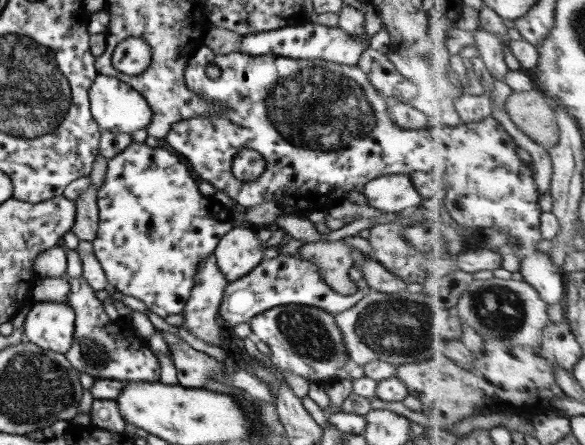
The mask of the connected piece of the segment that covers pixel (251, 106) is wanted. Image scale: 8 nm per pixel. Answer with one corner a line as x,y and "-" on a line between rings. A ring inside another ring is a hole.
206,46
200,47
187,61
185,69
183,72
183,83
188,90
192,93
196,93
198,97
206,99
206,101
216,101
216,103
225,103
226,108
218,114
218,116
194,116
191,118
186,118
184,120
176,121
168,129
167,135
164,137
164,141
168,144
168,147
172,149
172,153
176,154
181,161
184,161
188,165
189,171
195,176
196,180
204,180
210,183
216,189
218,198
225,200
228,203
232,203
234,206
247,209
249,207
258,205
262,201
273,201
277,206
281,207
284,211
292,211
294,214
300,215
301,213
310,214
312,211
318,211
318,209
323,209
325,211
330,211
330,208
335,203
339,203
346,197
346,192
352,191
362,191
362,186
366,182
380,177
382,175
390,174
409,174
415,171
424,171
430,173
435,177
442,176
445,185
449,187
446,194
445,207
450,212
450,215
459,224
463,226
468,226
472,228
482,229
484,227
493,227
493,229
503,229
505,230
510,240
510,242
516,242
516,254
522,258
521,271
520,273
535,289
539,292
540,298
550,305
564,304
566,300
566,289
565,289
565,274
561,268
552,261
552,257
546,252
537,252
536,243
540,239
544,239
543,227
542,227
542,217
543,212
538,205
538,199
540,195
537,192
536,181
534,181
531,165
527,162
520,161
518,153
516,153
516,143
514,143
512,137
508,135
508,131
500,125
494,117
487,117
482,121
446,121
439,123
437,121
427,125
419,130
408,130
402,129
396,126
392,119
388,117
388,111
386,108
388,102
386,102
379,93
375,91
371,84
367,81
364,73
361,73
356,66
339,65
332,64
328,61
322,61
322,59
290,59
290,57
280,57
275,54
265,54
262,56
247,55
244,53
228,53
228,55
214,55
212,51
-
206,66
217,66
220,70
220,76
217,79
209,79
204,73
-
239,149
254,149
258,151
266,160
266,167
262,171
262,175
254,181
238,181
236,177
231,174
231,163
232,157
239,151

